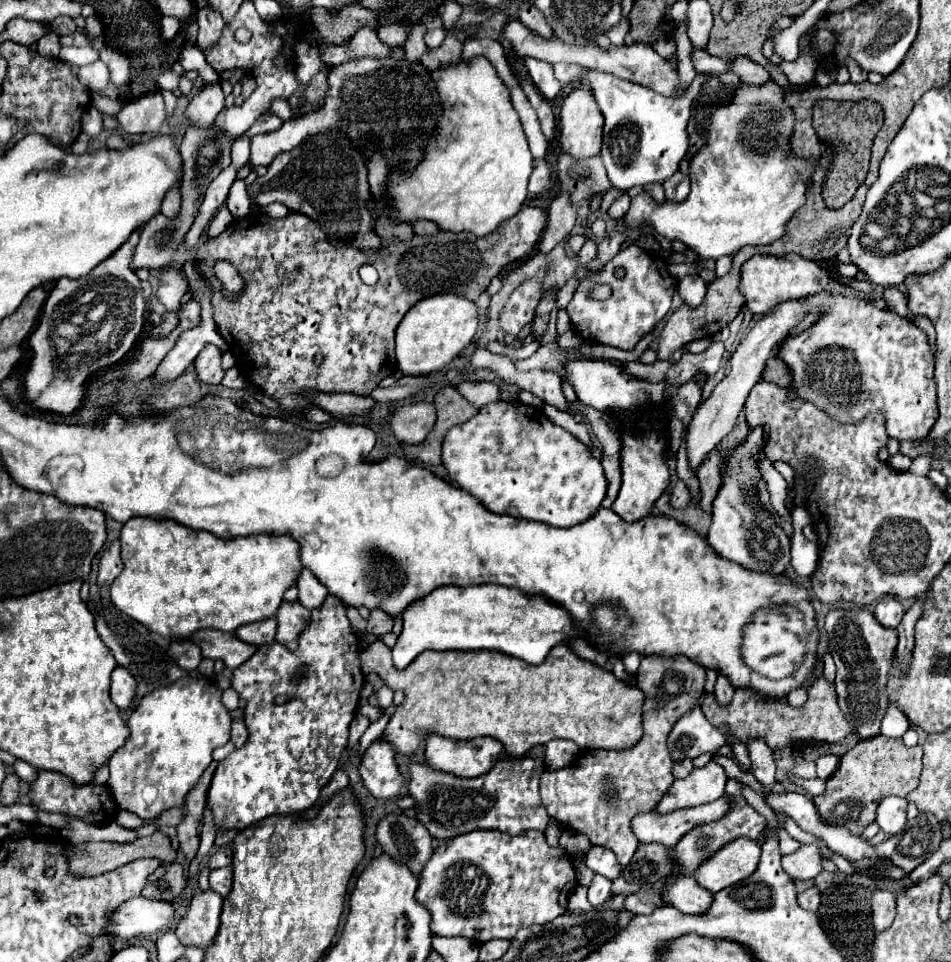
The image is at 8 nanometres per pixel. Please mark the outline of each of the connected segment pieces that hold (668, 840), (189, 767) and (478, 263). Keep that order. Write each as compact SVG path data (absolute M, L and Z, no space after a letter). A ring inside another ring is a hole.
M719 798L711 804L671 814L653 814L653 812L639 814L635 816L635 820L631 820L631 830L635 832L635 838L643 844L659 842L665 844L667 848L673 848L675 842L691 828L721 818L727 812L727 806L729 806L727 798Z
M181 678L175 684L159 688L145 696L139 706L131 712L129 720L129 738L127 742L113 752L109 758L109 782L111 796L119 810L129 810L143 820L153 820L163 810L179 808L187 796L187 792L197 784L203 770L213 760L213 750L221 748L229 742L231 732L231 716L229 710L221 704L221 690L209 678Z
M523 206L511 220L505 220L491 236L475 236L473 232L443 232L435 236L413 234L411 240L399 240L397 236L385 240L379 250L361 250L349 244L335 248L315 220L301 212L289 212L285 218L269 218L263 212L249 214L241 220L233 220L225 232L209 238L199 246L195 258L209 278L213 288L213 316L219 334L229 344L235 366L241 376L259 388L263 396L275 400L283 410L305 410L311 404L305 392L351 392L359 396L371 396L383 378L395 374L395 328L411 306L419 300L435 294L457 294L467 300L477 300L489 286L489 282L513 260L529 256L533 244L539 240L545 226L545 212L539 208ZM219 260L227 260L243 276L243 290L235 298L227 298L213 268ZM363 264L375 266L379 280L367 286L359 278ZM323 354L323 362L315 362L315 356Z

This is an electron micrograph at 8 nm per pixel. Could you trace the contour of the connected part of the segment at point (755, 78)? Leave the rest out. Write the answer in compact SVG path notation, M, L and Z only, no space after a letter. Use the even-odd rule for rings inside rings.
M735 56L735 60L729 60L729 74L737 74L743 82L747 84L765 84L767 80L771 80L769 72L759 66L757 62L753 62L751 58L743 58L743 56Z

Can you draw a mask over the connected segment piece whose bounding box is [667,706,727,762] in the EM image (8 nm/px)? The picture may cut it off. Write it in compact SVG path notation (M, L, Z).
M695 706L693 712L685 714L669 732L667 750L671 760L681 762L685 758L697 758L703 752L715 754L725 742L725 734L713 728L703 716L701 708Z

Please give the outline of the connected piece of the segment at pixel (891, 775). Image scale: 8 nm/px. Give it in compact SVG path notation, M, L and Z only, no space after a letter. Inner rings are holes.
M875 736L861 740L853 750L841 756L841 764L837 772L827 780L827 792L823 796L815 796L813 802L819 814L827 814L827 822L843 824L851 832L861 834L863 828L875 822L875 812L879 800L895 794L907 796L917 784L921 774L921 746L907 748L901 738L885 738Z

